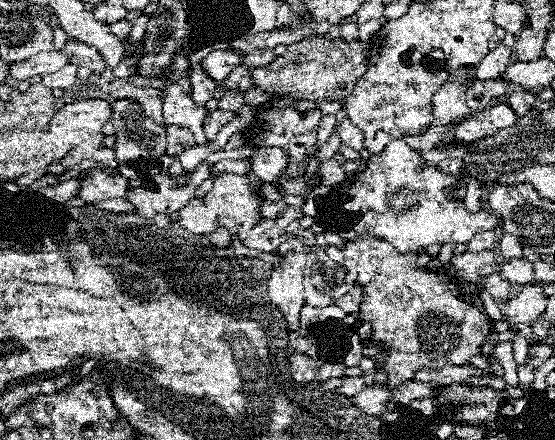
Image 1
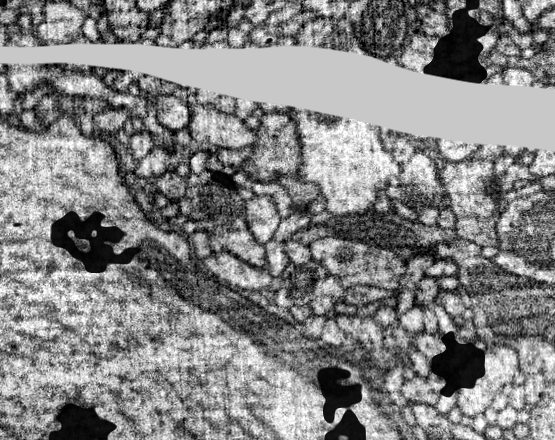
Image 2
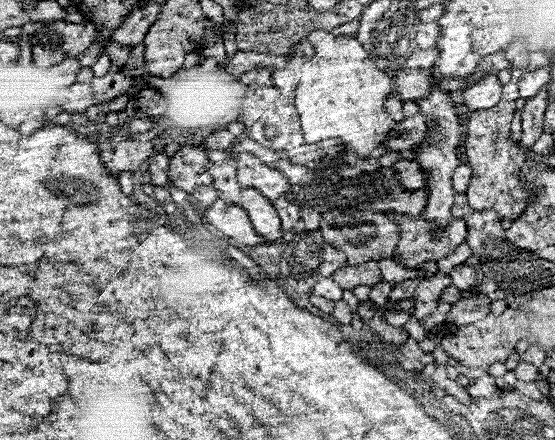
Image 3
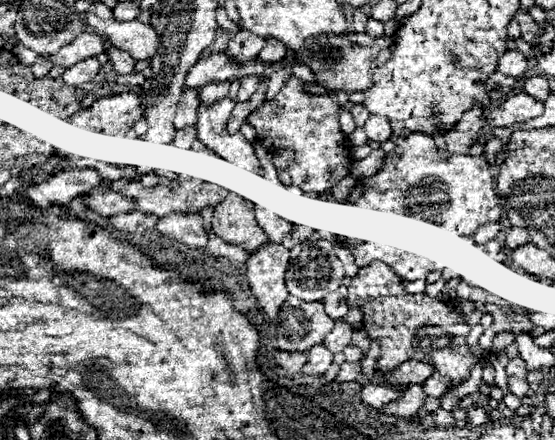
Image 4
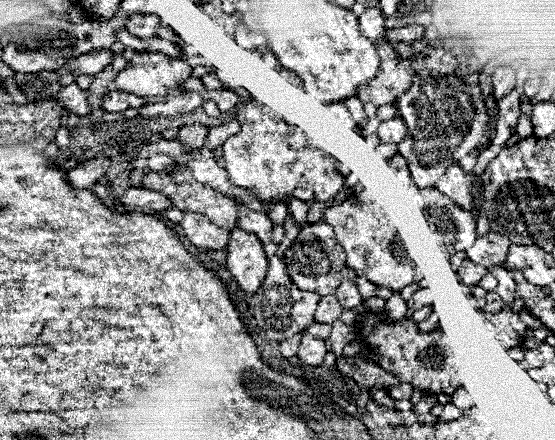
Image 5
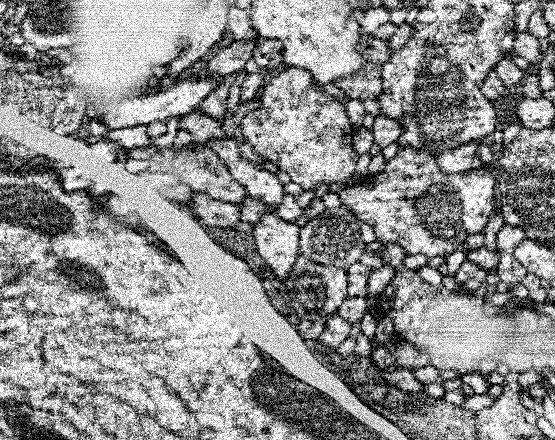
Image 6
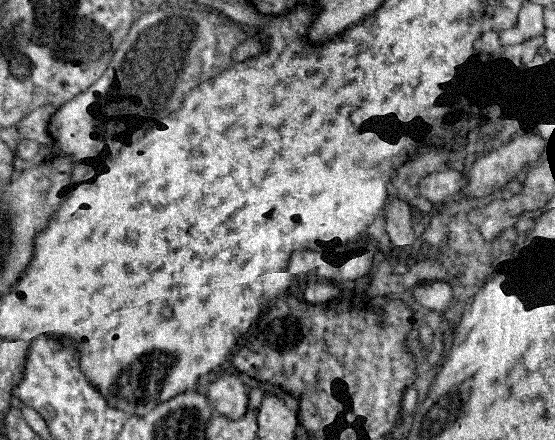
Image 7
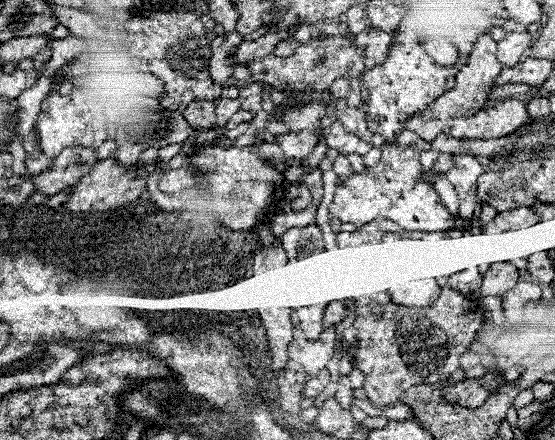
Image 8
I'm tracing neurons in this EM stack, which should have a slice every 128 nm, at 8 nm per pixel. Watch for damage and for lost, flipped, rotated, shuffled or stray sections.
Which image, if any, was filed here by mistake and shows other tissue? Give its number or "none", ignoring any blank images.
7

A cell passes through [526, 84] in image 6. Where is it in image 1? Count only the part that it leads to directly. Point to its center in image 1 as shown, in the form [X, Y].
[521, 102]

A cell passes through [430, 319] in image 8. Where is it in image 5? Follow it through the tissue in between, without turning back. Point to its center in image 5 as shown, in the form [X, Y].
[436, 363]

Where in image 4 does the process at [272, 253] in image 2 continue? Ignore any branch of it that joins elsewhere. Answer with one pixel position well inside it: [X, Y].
[212, 122]

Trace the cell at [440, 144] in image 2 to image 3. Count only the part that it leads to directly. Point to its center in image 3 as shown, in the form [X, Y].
[485, 93]

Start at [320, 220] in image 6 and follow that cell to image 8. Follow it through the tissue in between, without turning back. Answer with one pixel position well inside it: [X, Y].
[305, 247]

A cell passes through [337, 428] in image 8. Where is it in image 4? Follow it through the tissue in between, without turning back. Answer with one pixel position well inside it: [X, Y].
[375, 395]

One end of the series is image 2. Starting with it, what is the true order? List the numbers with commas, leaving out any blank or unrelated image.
2, 3, 5, 6, 4, 1, 8

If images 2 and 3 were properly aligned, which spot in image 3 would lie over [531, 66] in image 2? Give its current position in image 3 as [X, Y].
[538, 74]

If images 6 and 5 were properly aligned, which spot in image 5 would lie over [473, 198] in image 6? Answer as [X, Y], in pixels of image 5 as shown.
[466, 211]

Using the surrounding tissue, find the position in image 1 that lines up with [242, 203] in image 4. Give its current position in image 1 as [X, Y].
[231, 186]

